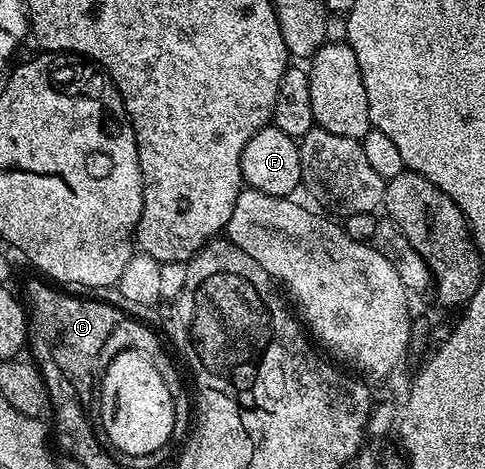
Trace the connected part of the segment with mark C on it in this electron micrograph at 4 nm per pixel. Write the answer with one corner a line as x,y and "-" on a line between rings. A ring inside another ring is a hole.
36,279
27,284
27,294
30,300
28,303
32,312
29,320
33,338
41,344
45,342
52,344
51,355
61,369
65,371
70,369
65,360
71,358
74,375
79,378
80,376
87,377
91,372
91,367
95,368
98,365
100,350
121,319
121,312
103,300
79,299
63,293
66,291
42,279

